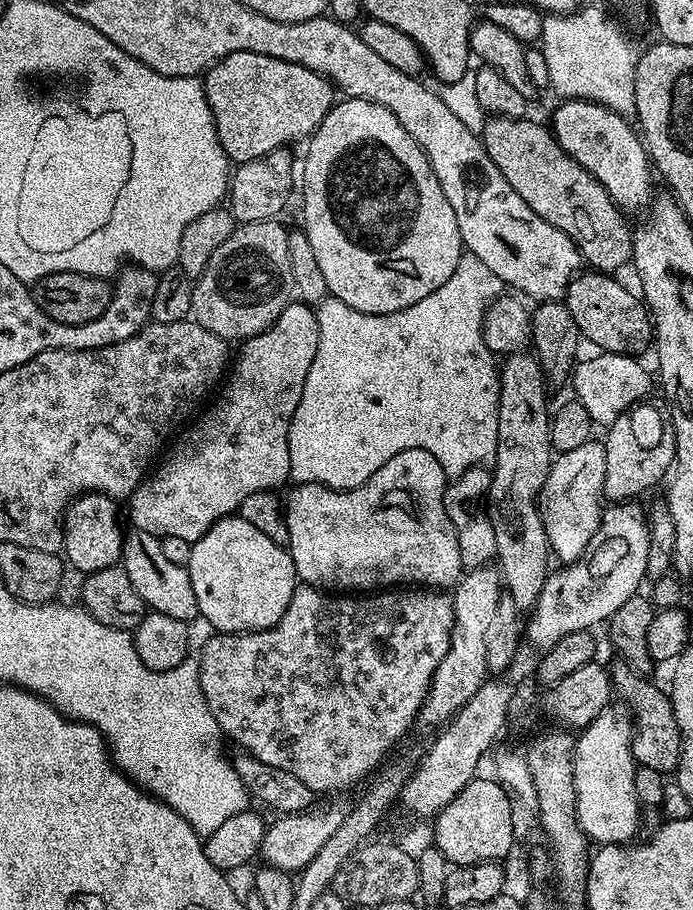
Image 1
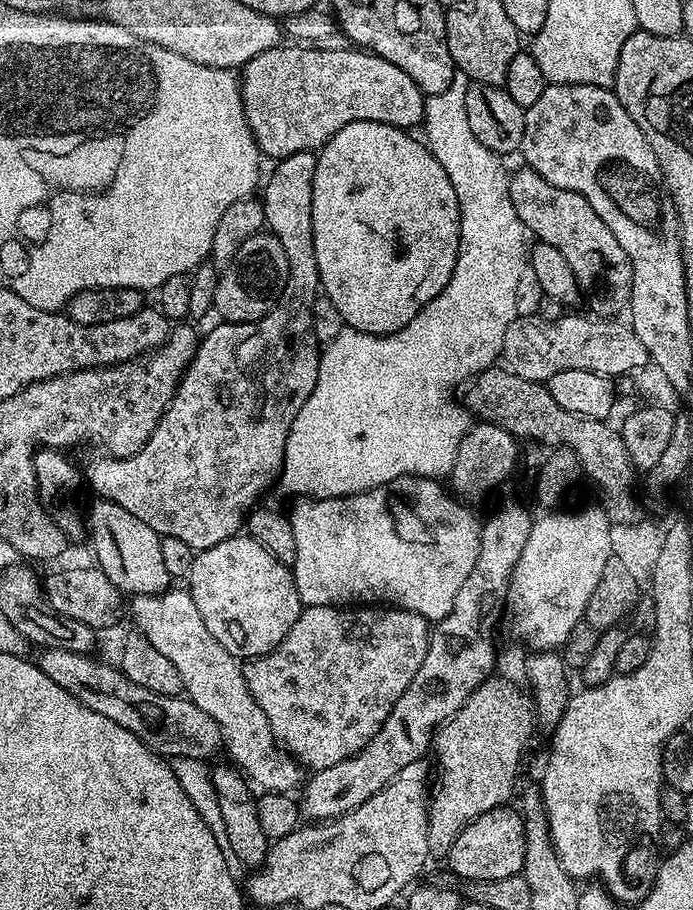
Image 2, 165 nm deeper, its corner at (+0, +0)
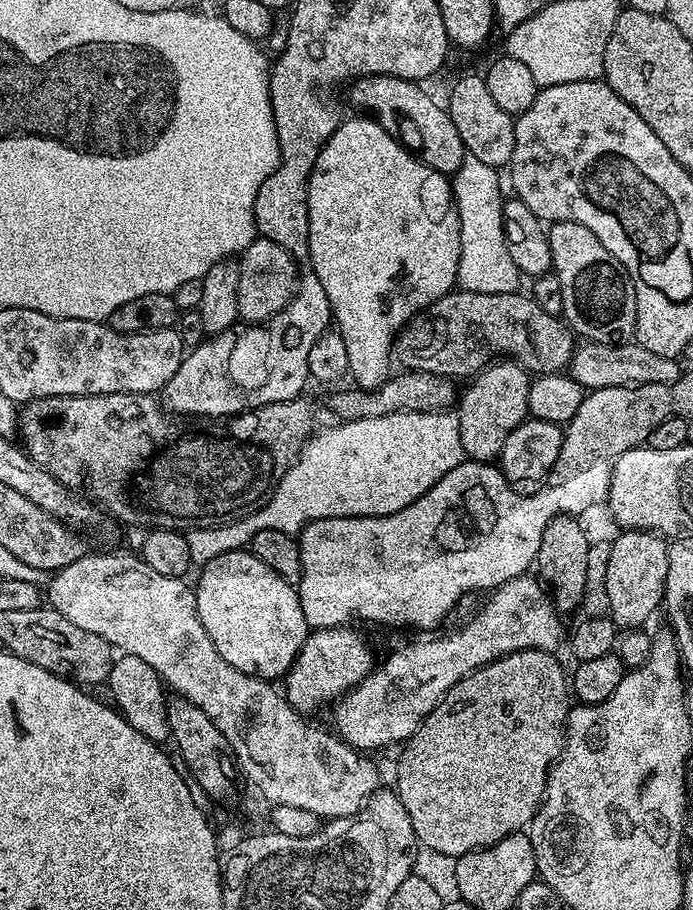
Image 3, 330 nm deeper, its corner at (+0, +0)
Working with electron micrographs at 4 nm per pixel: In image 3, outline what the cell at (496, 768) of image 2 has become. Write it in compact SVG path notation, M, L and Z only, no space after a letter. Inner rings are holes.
M518 650L508 656L498 658L494 663L478 668L466 678L459 680L444 700L418 726L418 730L403 745L404 753L396 764L396 785L394 791L400 797L402 806L406 806L406 814L410 814L410 826L414 826L414 834L421 845L455 857L465 856L479 848L488 848L494 842L506 838L510 834L527 829L531 825L540 802L544 798L544 788L548 785L548 770L564 753L564 741L570 711L570 680L564 676L564 668L556 661L551 652L542 650Z

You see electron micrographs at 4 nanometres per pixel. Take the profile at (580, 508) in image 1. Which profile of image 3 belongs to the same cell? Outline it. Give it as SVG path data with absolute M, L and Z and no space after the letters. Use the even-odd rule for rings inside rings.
M525 574L506 582L501 588L495 589L487 597L484 609L469 622L465 628L452 632L449 636L436 636L433 640L416 640L397 652L388 656L384 665L373 667L370 675L345 696L335 701L336 728L335 735L346 741L351 748L369 750L368 748L384 748L387 744L403 745L418 730L422 721L432 713L444 700L444 695L462 678L466 678L478 668L492 664L498 658L508 656L518 650L542 650L555 653L560 643L565 643L566 628L561 613L556 611L551 595L545 585L535 575Z

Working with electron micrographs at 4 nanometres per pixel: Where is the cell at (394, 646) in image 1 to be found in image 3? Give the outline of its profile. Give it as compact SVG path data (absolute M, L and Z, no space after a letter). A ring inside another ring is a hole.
M345 626L309 631L302 650L296 655L296 661L282 680L283 695L288 697L288 704L293 710L301 714L316 712L323 704L331 705L345 696L370 675L374 667L372 648L364 641L363 634L354 629Z

